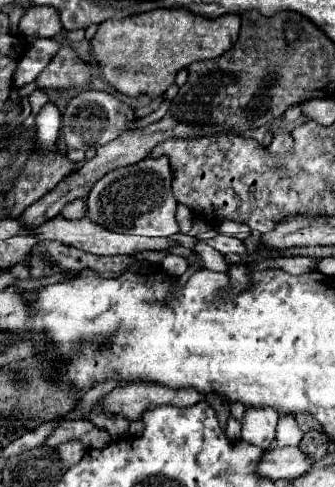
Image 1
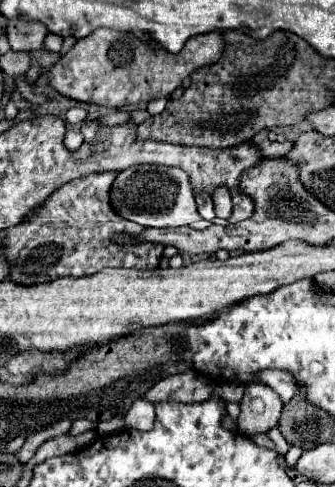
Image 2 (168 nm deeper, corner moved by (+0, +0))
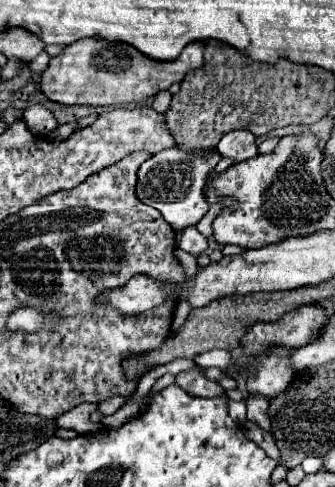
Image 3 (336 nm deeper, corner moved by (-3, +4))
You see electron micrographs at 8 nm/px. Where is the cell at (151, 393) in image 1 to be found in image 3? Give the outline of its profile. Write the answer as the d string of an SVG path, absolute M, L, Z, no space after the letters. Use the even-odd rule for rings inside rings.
M184 371L184 373L178 373L174 383L188 391L190 395L196 395L196 397L218 397L218 395L224 395L224 389L216 383L216 381L210 381L206 379L200 371Z

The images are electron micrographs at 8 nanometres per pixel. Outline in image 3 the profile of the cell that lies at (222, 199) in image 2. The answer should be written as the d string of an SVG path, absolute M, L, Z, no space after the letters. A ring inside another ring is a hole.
M234 131L228 133L226 137L222 137L222 141L218 143L218 153L226 159L232 159L234 163L250 159L254 155L258 155L258 145L256 145L256 137L250 135L248 131Z

